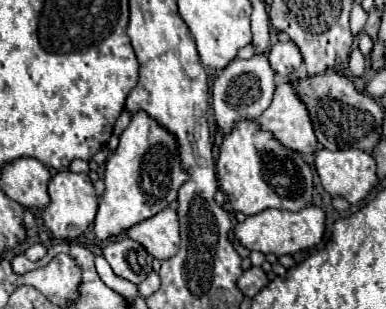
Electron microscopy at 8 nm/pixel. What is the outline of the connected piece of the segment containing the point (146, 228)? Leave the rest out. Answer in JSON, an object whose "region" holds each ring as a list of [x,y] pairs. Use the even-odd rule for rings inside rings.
{"region":[[[165,208],[155,216],[133,224],[127,230],[127,236],[139,242],[141,246],[145,246],[145,250],[159,260],[165,260],[167,256],[175,256],[175,252],[179,250],[177,212]]]}

